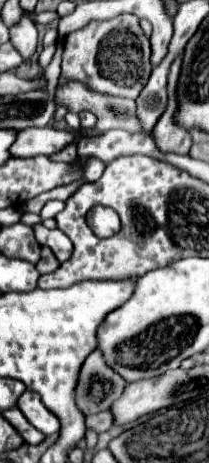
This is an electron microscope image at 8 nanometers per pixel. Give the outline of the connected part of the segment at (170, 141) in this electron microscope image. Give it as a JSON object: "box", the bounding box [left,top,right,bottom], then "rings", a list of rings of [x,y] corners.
{"box":[154,55,192,155],"rings":[[[178,55],[172,65],[170,65],[170,75],[168,75],[168,107],[158,119],[154,127],[154,141],[162,151],[174,151],[180,155],[186,155],[192,147],[192,135],[186,127],[180,127],[174,121],[174,115],[178,111],[178,99],[176,99],[176,85],[180,77],[180,67],[182,67],[182,55]]]}

